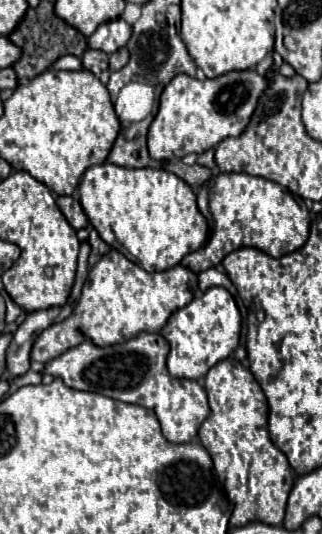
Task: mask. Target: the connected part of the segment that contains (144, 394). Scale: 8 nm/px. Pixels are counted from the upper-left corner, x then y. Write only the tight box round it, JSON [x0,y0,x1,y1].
[43,332,209,442]

